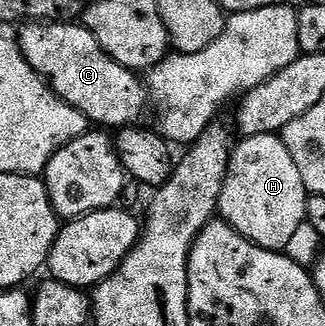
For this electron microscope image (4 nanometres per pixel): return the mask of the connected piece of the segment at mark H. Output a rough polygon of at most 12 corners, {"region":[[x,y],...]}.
{"region":[[278,133],[230,151],[218,215],[282,251],[309,193]]}

